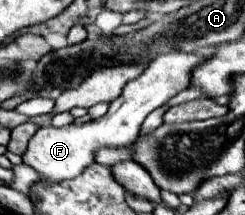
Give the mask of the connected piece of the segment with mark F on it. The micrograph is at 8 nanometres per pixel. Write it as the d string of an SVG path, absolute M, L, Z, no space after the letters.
M170 52L162 54L162 58L156 58L146 66L146 70L132 82L128 82L122 90L122 94L110 102L110 108L104 116L90 120L90 122L80 122L80 124L70 124L62 128L46 126L40 128L22 156L22 160L32 166L40 178L46 178L50 182L60 182L78 176L86 166L94 162L94 152L100 148L122 148L134 144L138 138L138 130L144 122L144 118L162 106L168 98L178 94L180 90L186 88L186 78L190 76L190 70L198 62L202 62L204 56L198 54L182 54L182 52Z

